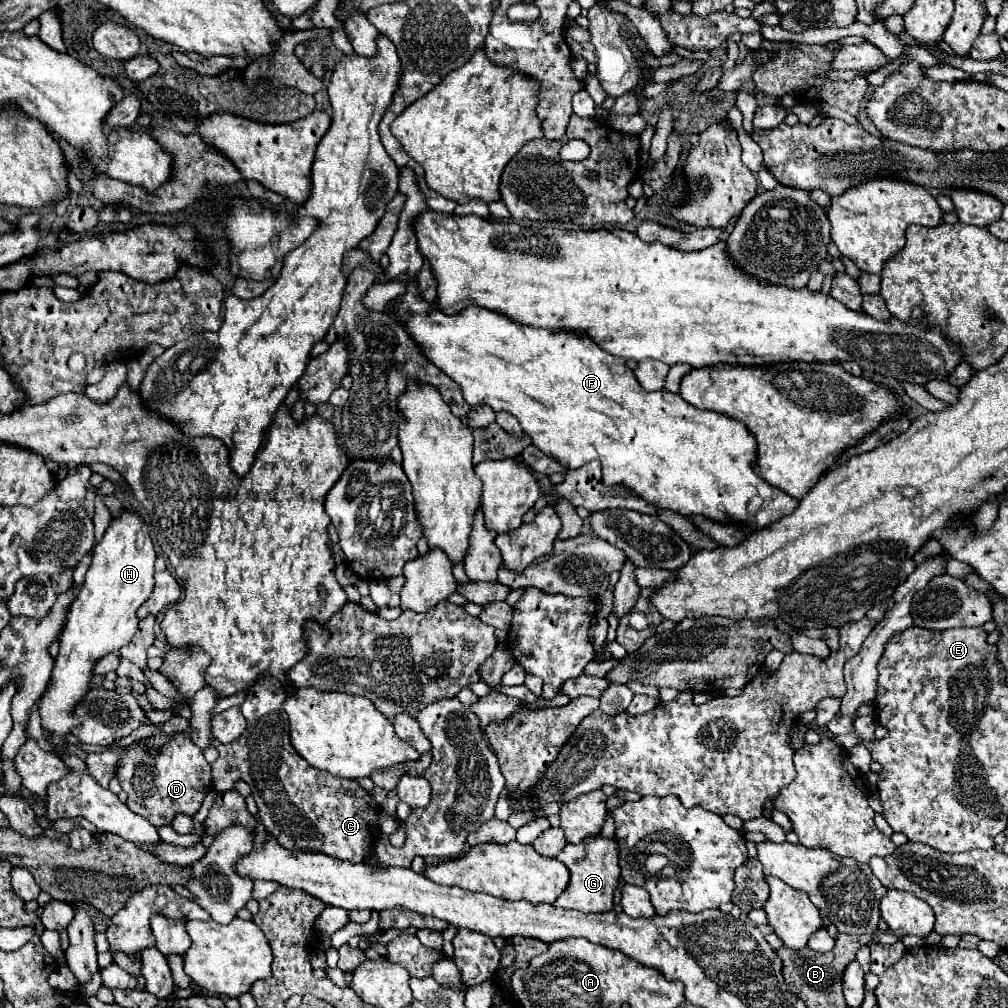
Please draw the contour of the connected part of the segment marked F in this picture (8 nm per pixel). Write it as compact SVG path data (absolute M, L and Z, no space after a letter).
M403 278L407 292L399 298L395 298L395 316L405 324L407 334L415 340L415 344L419 346L419 352L433 362L439 370L443 370L451 380L455 380L461 386L463 398L465 402L475 408L481 404L487 404L493 408L493 412L509 412L513 414L523 432L533 440L533 444L547 456L551 456L553 460L557 460L561 466L565 468L581 468L583 464L591 462L591 460L599 460L601 468L603 468L603 482L607 486L613 484L623 484L631 490L635 490L641 498L645 498L647 502L659 506L659 508L667 508L667 510L675 510L677 514L683 516L691 516L691 514L701 514L705 518L711 518L715 522L741 522L745 524L749 530L759 530L765 528L767 524L773 524L775 520L791 514L797 508L797 500L791 498L789 494L785 494L783 490L771 486L769 482L765 482L763 478L759 478L753 470L753 462L755 462L755 438L751 438L749 430L745 428L743 422L733 420L729 416L723 416L719 412L707 412L707 410L699 410L695 406L691 406L689 402L685 402L679 394L671 394L667 390L659 390L659 392L647 392L639 386L633 370L625 364L625 360L615 358L611 354L607 354L601 346L595 346L595 342L591 342L591 338L587 338L587 334L583 332L575 332L575 330L545 330L545 328L535 328L535 326L525 326L525 324L515 324L511 318L485 310L481 306L469 306L465 310L461 310L455 316L447 316L439 310L437 302L433 302L433 306L427 308L427 304L419 298L419 282L417 278Z

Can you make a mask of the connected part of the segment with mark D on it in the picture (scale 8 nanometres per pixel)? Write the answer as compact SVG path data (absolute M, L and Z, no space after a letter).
M177 734L159 748L155 754L149 754L143 744L135 746L123 762L119 762L117 778L121 788L127 792L127 806L147 818L155 828L169 826L177 814L195 816L201 808L203 798L211 790L211 764L203 758L203 750L191 742L189 736Z

